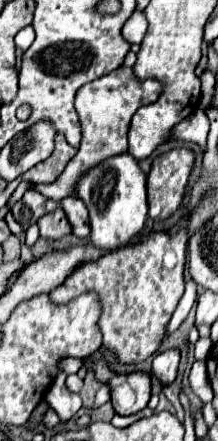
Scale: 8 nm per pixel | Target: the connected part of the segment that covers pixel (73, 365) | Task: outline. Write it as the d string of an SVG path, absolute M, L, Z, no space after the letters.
M67 357L58 363L60 371L65 374L76 374L78 370L84 365L83 361L78 358Z

